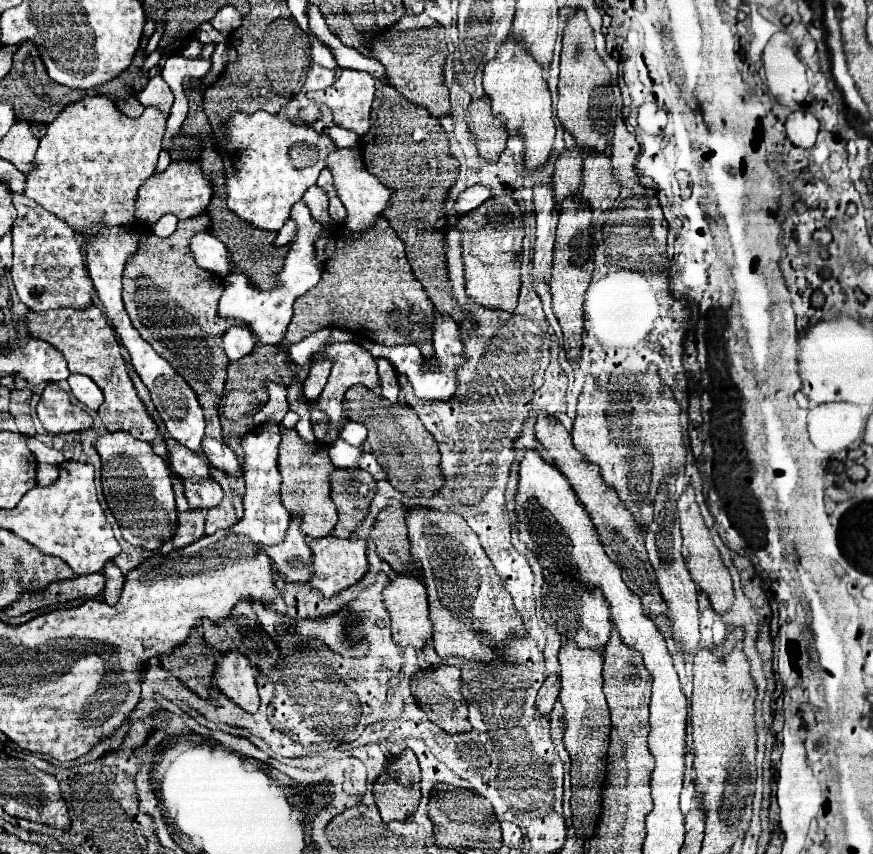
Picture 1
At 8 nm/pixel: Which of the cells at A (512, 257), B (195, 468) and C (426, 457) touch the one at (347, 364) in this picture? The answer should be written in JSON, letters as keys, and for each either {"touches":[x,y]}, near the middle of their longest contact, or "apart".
{"A":"apart","B":"apart","C":{"touches":[363,386]}}

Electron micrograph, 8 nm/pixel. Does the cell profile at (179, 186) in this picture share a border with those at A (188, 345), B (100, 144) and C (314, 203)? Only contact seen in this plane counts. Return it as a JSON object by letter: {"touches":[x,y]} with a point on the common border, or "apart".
{"A":{"touches":[192,216]},"B":{"touches":[136,196]},"C":"apart"}

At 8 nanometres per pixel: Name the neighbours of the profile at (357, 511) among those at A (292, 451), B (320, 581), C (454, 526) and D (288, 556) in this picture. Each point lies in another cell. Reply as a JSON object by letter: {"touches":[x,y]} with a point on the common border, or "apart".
{"A":{"touches":[332,500]},"B":{"touches":[341,537]},"C":"apart","D":"apart"}

